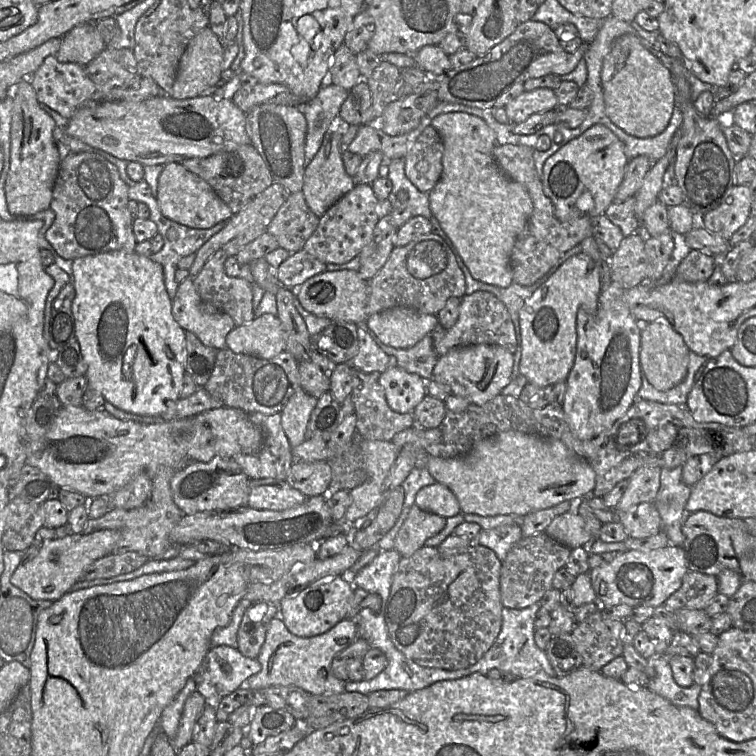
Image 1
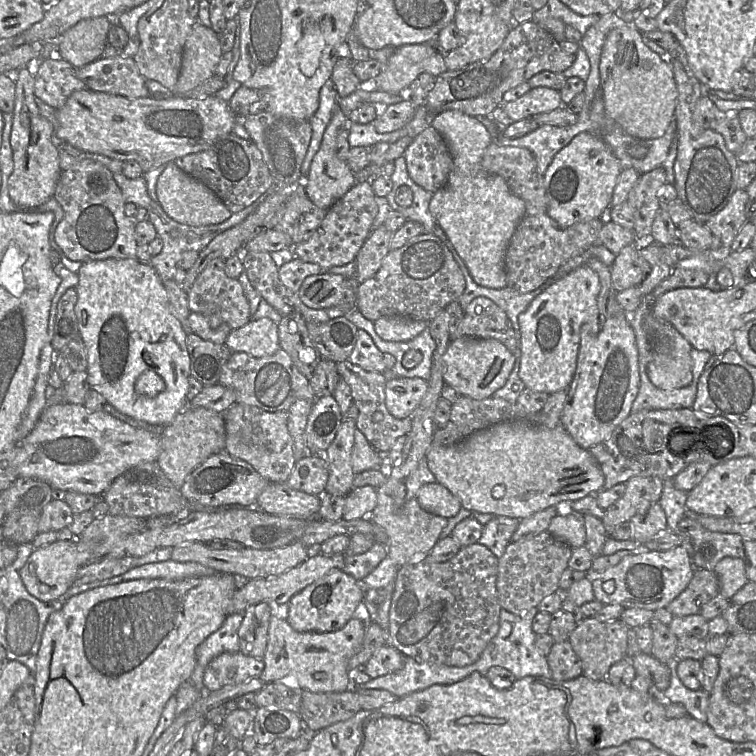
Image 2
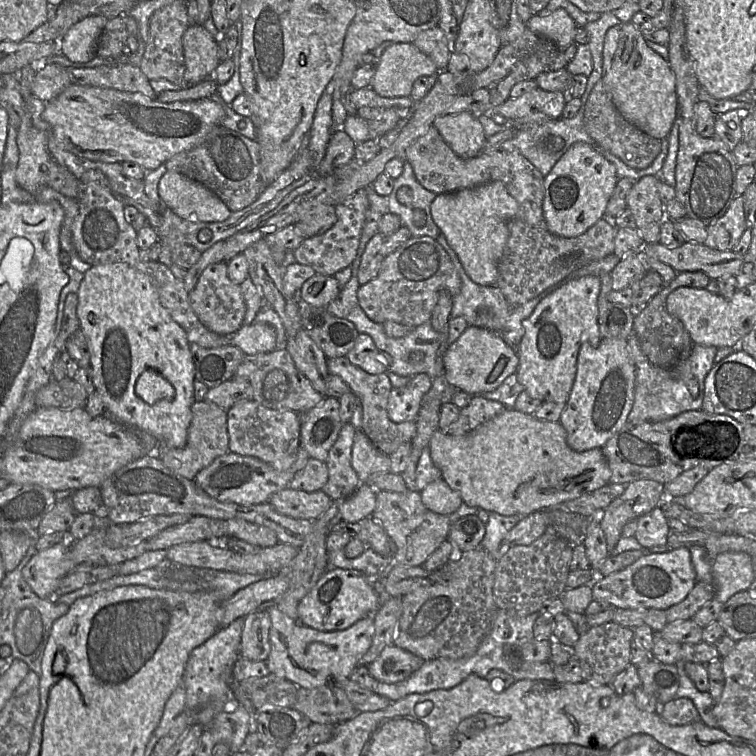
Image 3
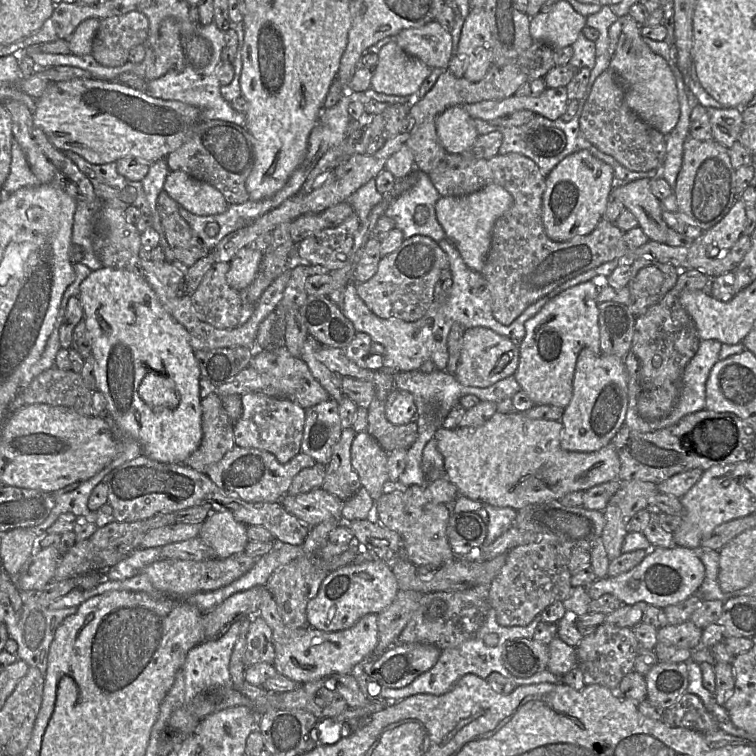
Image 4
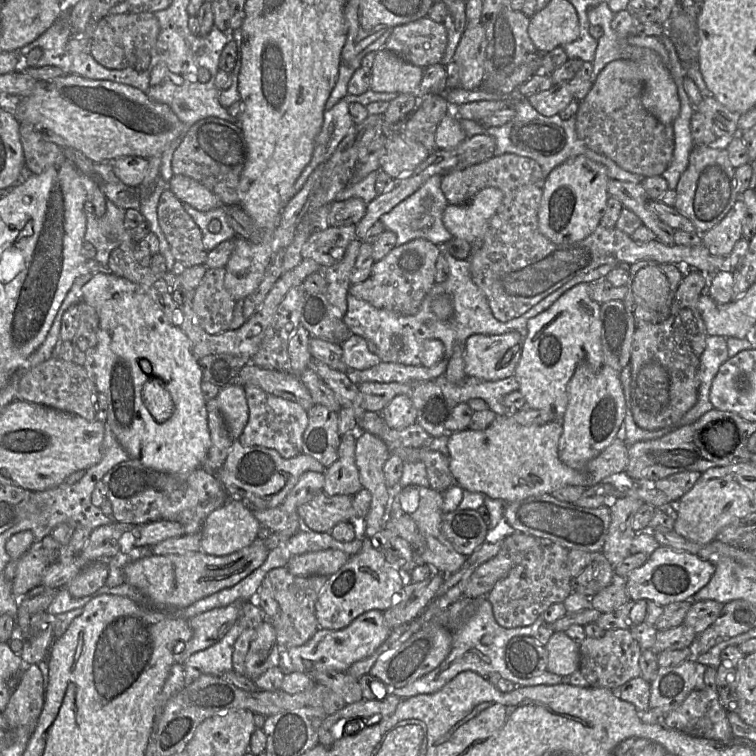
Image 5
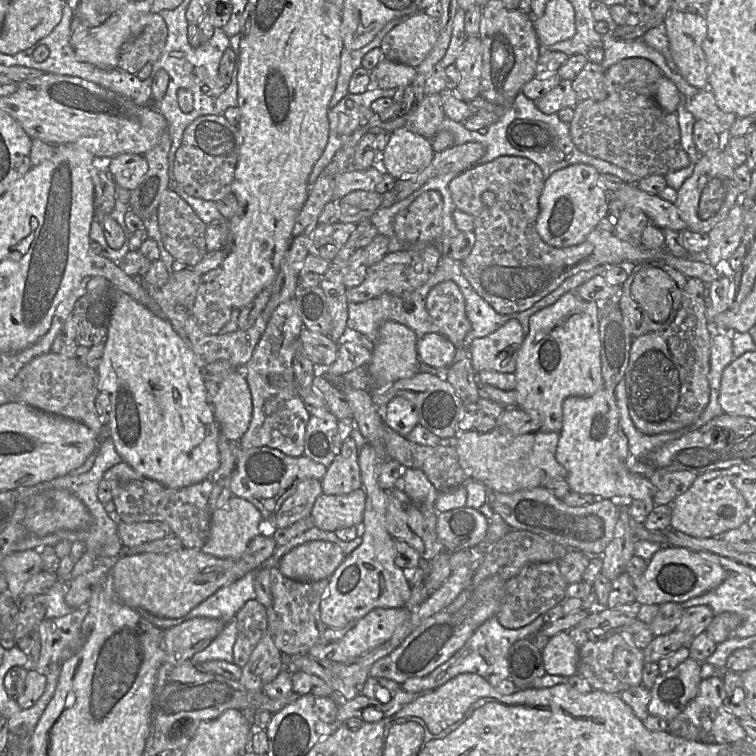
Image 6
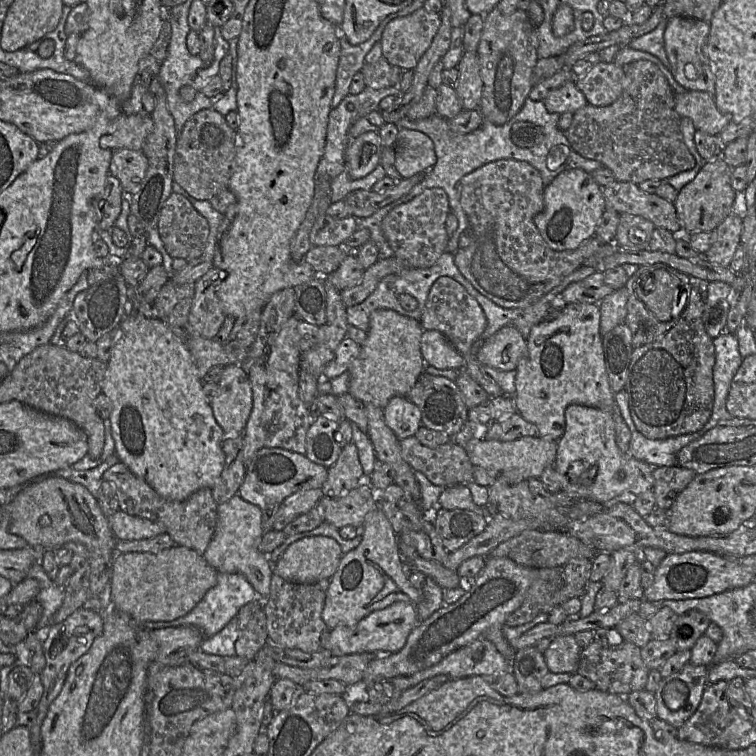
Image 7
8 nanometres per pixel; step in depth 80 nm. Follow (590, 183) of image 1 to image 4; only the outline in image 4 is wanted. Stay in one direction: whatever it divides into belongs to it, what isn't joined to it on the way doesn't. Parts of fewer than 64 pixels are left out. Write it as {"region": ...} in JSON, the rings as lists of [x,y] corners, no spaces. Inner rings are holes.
{"region":[[[588,150],[565,157],[546,177],[542,221],[547,236],[556,242],[564,242],[591,233],[603,218],[608,196],[615,185],[613,168]]]}

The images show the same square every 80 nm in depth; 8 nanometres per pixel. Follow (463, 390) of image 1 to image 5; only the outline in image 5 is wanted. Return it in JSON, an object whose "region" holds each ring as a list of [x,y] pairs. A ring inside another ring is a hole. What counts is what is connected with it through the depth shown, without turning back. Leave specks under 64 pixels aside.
{"region":[[[517,331],[500,335],[471,335],[464,347],[467,377],[497,381],[514,375],[523,340],[524,337]]]}

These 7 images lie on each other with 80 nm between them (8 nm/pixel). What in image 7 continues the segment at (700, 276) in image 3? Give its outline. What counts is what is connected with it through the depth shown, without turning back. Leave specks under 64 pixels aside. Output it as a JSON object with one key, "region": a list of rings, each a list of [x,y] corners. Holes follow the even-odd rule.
{"region":[[[692,285],[678,322],[653,342],[633,349],[625,390],[634,424],[648,439],[699,431],[711,417],[715,347],[703,324],[703,310],[701,291]]]}

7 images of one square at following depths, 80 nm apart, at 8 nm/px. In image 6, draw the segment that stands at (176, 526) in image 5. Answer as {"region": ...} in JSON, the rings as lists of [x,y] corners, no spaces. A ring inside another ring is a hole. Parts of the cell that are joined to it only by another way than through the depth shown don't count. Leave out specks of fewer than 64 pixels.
{"region":[[[119,521],[118,536],[125,548],[134,548],[145,542],[172,535],[170,526],[162,521],[125,523]]]}

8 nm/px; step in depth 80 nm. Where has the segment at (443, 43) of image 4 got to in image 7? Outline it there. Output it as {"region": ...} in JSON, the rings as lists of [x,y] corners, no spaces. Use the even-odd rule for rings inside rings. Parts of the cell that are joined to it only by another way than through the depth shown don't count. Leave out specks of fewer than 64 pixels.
{"region":[[[424,7],[413,13],[390,21],[381,37],[382,57],[391,65],[402,70],[414,70],[418,62],[429,49],[441,25],[440,14],[429,13]]]}

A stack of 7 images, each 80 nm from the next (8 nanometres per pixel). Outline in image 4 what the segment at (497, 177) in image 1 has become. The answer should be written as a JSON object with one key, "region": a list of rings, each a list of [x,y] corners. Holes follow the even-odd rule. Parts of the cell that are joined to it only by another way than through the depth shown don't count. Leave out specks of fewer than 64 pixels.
{"region":[[[452,106],[436,117],[436,131],[448,153],[461,154],[468,150],[479,134],[474,119],[462,106]],[[489,184],[464,196],[441,196],[436,202],[436,217],[445,231],[446,238],[455,246],[471,270],[481,273],[491,246],[495,222],[513,203],[512,195],[497,184]]]}

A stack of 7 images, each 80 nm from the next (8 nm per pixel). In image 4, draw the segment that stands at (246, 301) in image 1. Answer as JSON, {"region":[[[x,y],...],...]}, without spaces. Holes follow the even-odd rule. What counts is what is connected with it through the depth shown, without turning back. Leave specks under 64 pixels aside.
{"region":[[[214,263],[190,296],[198,318],[216,329],[233,329],[239,325],[241,298],[226,281],[230,263]]]}

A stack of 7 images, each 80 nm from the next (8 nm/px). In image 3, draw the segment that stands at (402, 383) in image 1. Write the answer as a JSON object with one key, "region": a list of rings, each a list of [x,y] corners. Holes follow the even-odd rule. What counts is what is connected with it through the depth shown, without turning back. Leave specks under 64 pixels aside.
{"region":[[[420,373],[411,377],[406,386],[392,387],[387,404],[389,419],[394,423],[415,421],[422,398],[431,388],[431,384],[430,377]]]}

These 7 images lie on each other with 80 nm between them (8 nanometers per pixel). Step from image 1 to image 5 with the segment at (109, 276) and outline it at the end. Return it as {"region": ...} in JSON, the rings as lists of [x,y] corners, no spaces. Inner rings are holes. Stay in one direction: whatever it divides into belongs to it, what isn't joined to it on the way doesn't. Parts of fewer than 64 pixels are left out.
{"region":[[[96,273],[91,279],[85,283],[82,287],[82,301],[84,301],[89,306],[95,308],[98,316],[99,316],[99,329],[97,332],[97,345],[95,346],[95,386],[98,392],[103,393],[108,400],[108,408],[107,408],[107,421],[110,424],[110,427],[115,434],[120,445],[126,450],[130,458],[136,459],[140,461],[144,466],[154,469],[160,472],[166,473],[189,473],[195,469],[201,468],[207,454],[209,448],[211,446],[211,438],[210,432],[208,428],[208,420],[207,420],[207,409],[206,409],[206,400],[203,396],[201,390],[201,382],[203,380],[202,371],[198,365],[197,359],[191,351],[191,342],[188,336],[177,326],[171,324],[169,322],[168,317],[165,313],[159,308],[159,306],[152,300],[152,298],[146,294],[137,284],[131,282],[130,280],[115,275],[113,273]],[[141,360],[149,361],[151,365],[151,372],[145,373],[141,366]],[[150,378],[161,379],[165,382],[165,389],[170,393],[171,398],[175,405],[175,410],[172,415],[163,422],[158,422],[151,415],[149,410],[147,409],[144,400],[142,398],[142,387],[144,383]]]}

